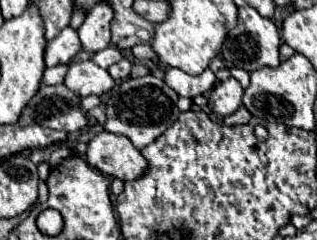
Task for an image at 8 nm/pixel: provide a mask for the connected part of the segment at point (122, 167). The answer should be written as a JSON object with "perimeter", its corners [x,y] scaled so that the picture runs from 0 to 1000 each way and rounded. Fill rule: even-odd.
{"perimeter":[[[315,550],[278,592],[271,667],[322,725],[385,758],[429,750],[461,717],[461,667],[397,567]]]}

